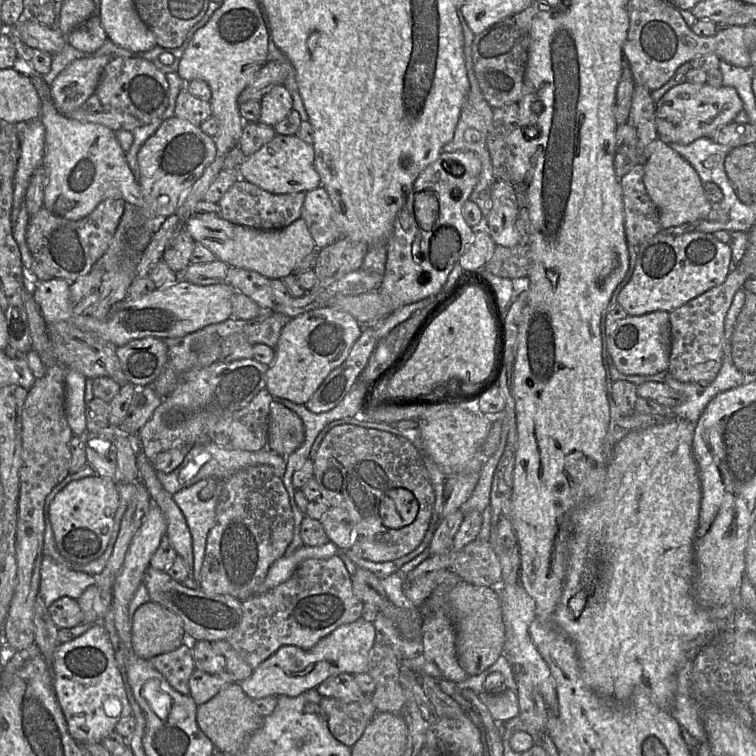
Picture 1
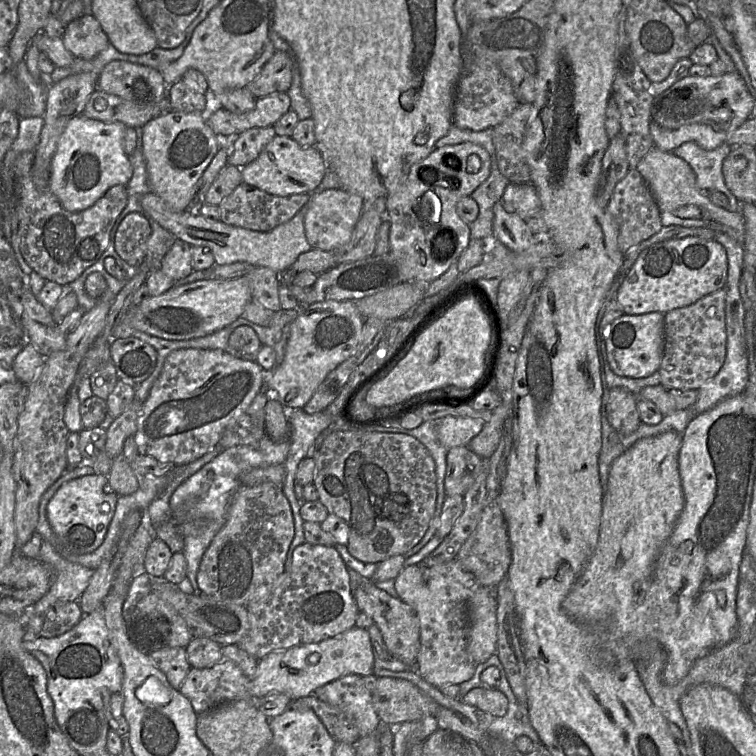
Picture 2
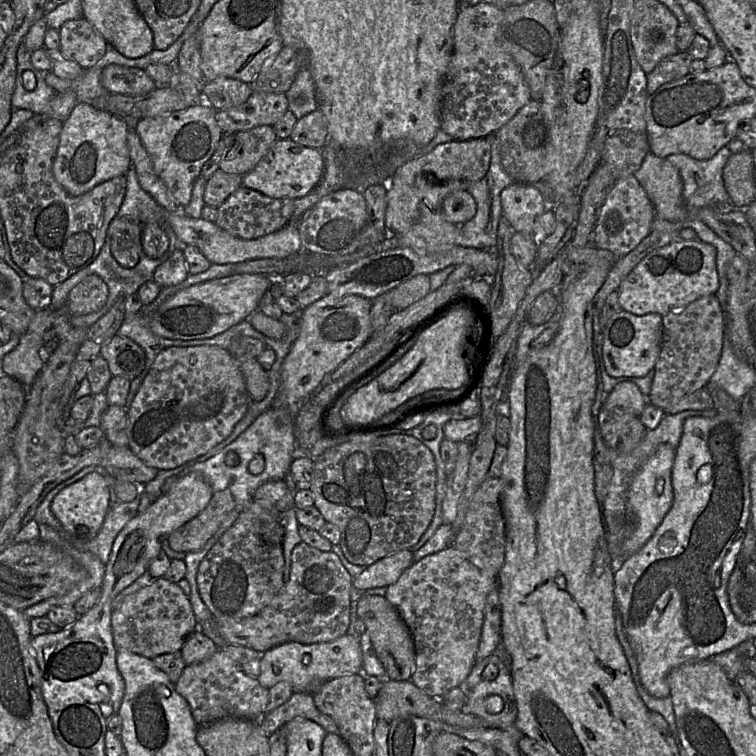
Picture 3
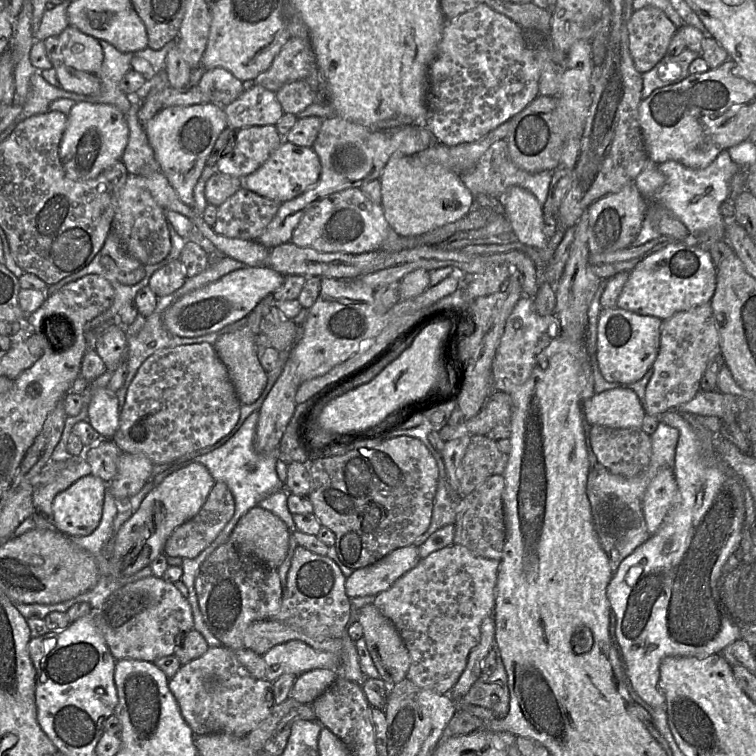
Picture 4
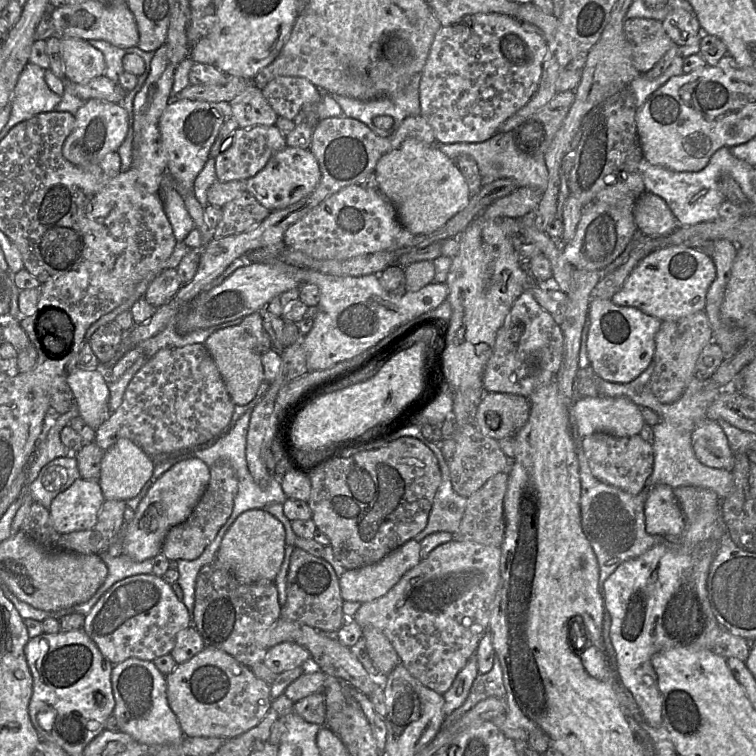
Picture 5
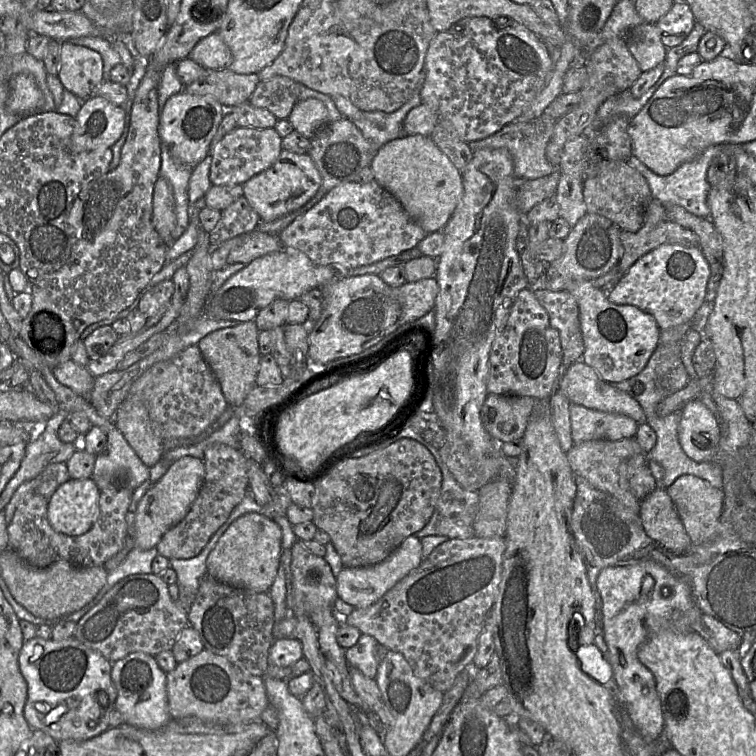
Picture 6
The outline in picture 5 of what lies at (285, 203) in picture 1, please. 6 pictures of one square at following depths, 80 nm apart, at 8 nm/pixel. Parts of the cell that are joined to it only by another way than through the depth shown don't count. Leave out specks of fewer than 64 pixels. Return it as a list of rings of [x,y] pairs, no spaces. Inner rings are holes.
[[[247,191],[222,209],[222,219],[213,232],[213,239],[247,232],[261,224],[271,213]]]

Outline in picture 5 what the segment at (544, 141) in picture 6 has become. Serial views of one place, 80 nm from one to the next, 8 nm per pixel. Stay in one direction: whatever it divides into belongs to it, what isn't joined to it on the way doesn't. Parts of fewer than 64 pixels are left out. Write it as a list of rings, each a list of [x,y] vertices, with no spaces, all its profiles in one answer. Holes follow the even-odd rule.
[[[514,130],[511,132],[497,132],[487,141],[480,143],[453,143],[443,144],[435,142],[435,146],[453,161],[461,156],[468,155],[473,158],[482,177],[482,185],[498,179],[510,178],[515,180],[520,187],[531,187],[542,192],[548,184],[548,168],[545,155],[530,156],[520,151],[515,143]]]

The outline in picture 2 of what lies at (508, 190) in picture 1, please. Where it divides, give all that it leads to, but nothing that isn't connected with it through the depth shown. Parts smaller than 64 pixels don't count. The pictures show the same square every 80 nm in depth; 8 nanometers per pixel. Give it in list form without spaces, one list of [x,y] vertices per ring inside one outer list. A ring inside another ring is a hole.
[[[498,201],[493,207],[493,237],[512,251],[522,252],[536,242],[526,222],[514,213],[512,204]]]

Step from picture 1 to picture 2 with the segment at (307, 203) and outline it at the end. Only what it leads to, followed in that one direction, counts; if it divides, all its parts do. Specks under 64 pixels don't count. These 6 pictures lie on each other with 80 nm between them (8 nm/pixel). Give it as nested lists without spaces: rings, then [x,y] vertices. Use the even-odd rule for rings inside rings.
[[[329,189],[312,193],[305,206],[304,228],[312,249],[331,252],[349,242],[354,228],[363,212],[364,200],[359,195],[343,189]]]

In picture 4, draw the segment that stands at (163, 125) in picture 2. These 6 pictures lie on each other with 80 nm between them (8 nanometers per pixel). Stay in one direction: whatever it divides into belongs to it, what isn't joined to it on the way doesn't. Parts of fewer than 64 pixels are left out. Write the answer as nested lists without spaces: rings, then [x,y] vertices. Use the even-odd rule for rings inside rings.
[[[213,103],[163,108],[143,124],[160,170],[168,179],[181,201],[193,208],[194,188],[218,137],[227,127],[224,107]]]

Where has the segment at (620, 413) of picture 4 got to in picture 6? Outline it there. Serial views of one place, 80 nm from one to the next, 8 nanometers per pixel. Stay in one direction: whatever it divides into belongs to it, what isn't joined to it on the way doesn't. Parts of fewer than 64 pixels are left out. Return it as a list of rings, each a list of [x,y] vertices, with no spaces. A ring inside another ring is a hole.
[[[571,404],[571,428],[574,444],[578,445],[595,439],[620,441],[634,438],[639,424],[623,414]]]

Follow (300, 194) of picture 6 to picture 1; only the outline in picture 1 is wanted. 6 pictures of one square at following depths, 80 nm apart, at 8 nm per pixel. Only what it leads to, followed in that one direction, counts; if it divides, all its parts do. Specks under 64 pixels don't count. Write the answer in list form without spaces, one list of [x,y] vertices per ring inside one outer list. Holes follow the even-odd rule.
[[[279,135],[263,145],[240,165],[240,178],[255,184],[272,194],[306,193],[321,186],[321,178],[315,165],[313,145],[303,142],[295,135]]]

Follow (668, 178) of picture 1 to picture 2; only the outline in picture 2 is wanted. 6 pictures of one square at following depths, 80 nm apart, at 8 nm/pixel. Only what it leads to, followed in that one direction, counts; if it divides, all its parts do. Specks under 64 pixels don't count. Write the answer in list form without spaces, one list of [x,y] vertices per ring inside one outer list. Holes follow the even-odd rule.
[[[653,146],[636,167],[646,182],[660,211],[662,226],[709,228],[724,233],[744,245],[745,218],[741,212],[730,212],[714,205],[707,194],[696,184],[696,175],[691,166],[673,152]]]

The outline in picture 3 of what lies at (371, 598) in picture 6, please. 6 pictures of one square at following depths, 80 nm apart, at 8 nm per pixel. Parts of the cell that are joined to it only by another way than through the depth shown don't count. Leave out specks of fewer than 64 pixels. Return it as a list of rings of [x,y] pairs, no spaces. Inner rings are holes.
[[[411,549],[401,550],[386,556],[353,578],[352,586],[362,592],[371,588],[388,587],[398,581],[404,571],[413,563]]]

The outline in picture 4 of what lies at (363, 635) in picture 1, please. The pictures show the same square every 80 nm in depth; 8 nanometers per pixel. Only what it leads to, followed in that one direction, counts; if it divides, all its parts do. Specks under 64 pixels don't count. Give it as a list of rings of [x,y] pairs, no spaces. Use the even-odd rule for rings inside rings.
[[[293,640],[270,649],[263,655],[266,663],[265,680],[274,682],[283,674],[297,677],[315,669],[328,669],[337,674],[340,658],[334,653],[315,650],[309,645]]]

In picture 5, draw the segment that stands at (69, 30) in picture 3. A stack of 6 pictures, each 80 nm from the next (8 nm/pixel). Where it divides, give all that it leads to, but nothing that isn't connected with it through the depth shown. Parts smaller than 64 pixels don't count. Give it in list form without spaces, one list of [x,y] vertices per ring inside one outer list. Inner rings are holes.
[[[74,37],[61,38],[61,50],[64,78],[74,83],[84,84],[104,75],[104,55],[89,41]]]

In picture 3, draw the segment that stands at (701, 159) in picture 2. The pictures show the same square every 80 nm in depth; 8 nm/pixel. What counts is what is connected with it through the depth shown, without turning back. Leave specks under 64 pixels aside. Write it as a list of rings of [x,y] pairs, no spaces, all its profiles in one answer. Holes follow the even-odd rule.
[[[726,145],[708,160],[697,160],[683,153],[666,158],[679,171],[683,183],[682,196],[689,206],[715,209],[716,203],[724,201],[734,205],[723,181],[723,168],[730,155]]]

